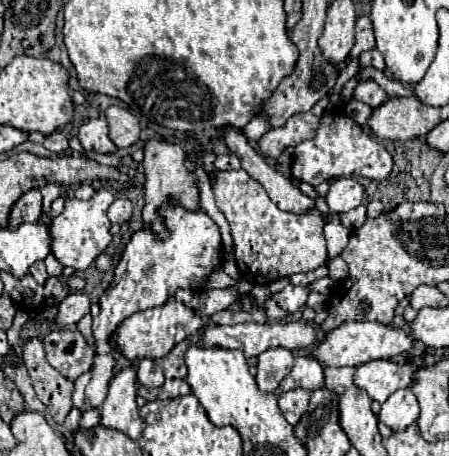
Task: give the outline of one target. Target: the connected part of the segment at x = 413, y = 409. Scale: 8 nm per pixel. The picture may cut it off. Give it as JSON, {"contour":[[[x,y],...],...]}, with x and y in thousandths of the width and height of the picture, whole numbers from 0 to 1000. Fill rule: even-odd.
{"contour":[[[891,853],[873,862],[864,879],[851,884],[842,919],[855,932],[864,932],[873,945],[900,945],[904,936],[927,928],[931,910],[935,910],[935,893],[918,853]]]}

